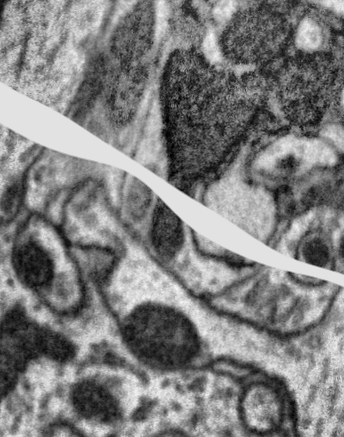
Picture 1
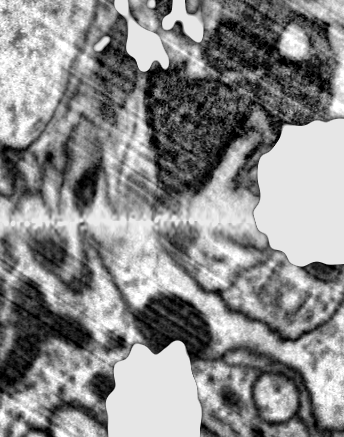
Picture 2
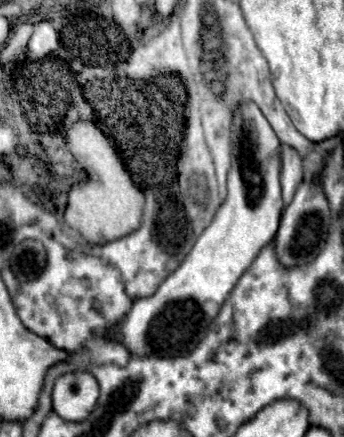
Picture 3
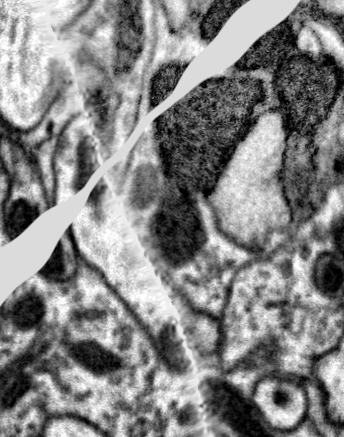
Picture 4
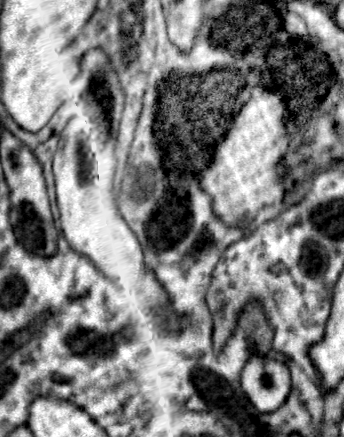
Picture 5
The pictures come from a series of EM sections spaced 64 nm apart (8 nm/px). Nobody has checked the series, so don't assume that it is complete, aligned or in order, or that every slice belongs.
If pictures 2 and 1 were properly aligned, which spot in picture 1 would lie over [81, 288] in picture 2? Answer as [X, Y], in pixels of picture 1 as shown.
[65, 301]

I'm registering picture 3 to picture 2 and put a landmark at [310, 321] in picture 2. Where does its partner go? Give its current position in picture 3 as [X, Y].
[41, 321]

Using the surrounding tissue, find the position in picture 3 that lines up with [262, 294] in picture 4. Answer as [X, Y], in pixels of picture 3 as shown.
[95, 283]

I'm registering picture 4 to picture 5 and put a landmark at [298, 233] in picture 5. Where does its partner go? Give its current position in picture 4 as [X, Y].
[313, 250]

